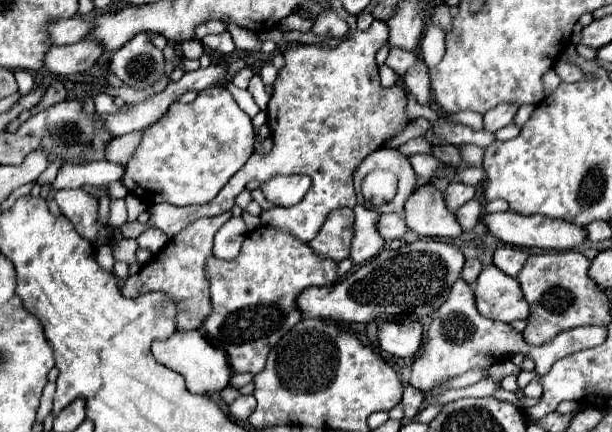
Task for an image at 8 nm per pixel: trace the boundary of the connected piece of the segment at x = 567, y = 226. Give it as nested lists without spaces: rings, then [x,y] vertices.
[[[505,211],[505,213],[485,213],[483,217],[485,227],[489,229],[491,235],[495,235],[499,241],[507,243],[507,245],[515,245],[515,247],[537,247],[537,249],[573,249],[577,245],[581,245],[587,239],[587,231],[569,223],[569,221],[561,221],[561,219],[547,219],[543,215],[531,215],[531,217],[523,217],[517,215],[513,211]]]

